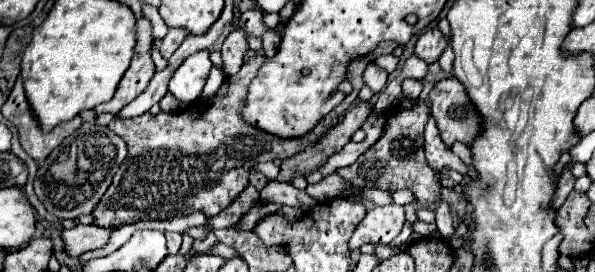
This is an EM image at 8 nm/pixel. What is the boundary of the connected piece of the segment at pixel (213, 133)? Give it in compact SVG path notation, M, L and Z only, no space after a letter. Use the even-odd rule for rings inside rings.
M251 54L237 72L239 84L237 76L229 76L221 84L215 98L197 100L193 106L179 114L159 112L157 116L151 116L147 112L137 118L117 118L109 122L109 128L123 136L123 140L127 142L129 154L113 176L109 190L95 206L93 222L109 228L119 228L123 224L147 218L161 220L191 210L203 210L207 216L221 212L247 186L247 172L253 164L295 156L297 152L301 152L301 146L315 144L327 128L337 124L341 116L355 104L357 94L363 86L361 74L365 70L365 64L369 64L367 58L357 58L349 64L347 80L351 82L353 92L345 96L345 100L333 112L329 112L325 120L321 120L311 132L299 138L279 138L247 124L241 116L241 108L247 102L247 88L265 60L267 56L263 54Z

